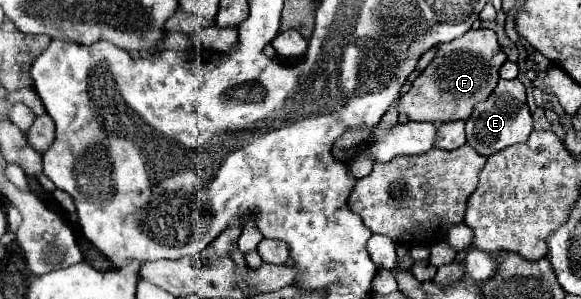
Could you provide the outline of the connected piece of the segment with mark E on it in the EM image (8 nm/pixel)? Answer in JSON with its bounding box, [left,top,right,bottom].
[465,78,531,156]

